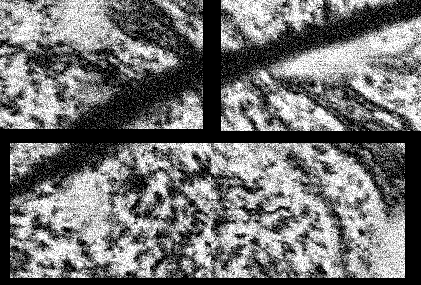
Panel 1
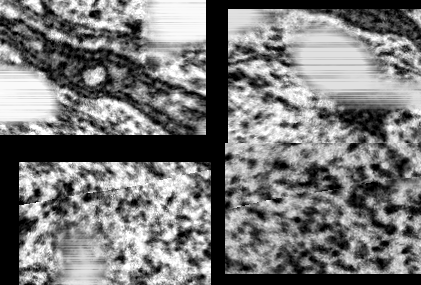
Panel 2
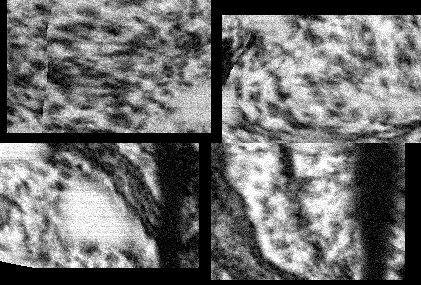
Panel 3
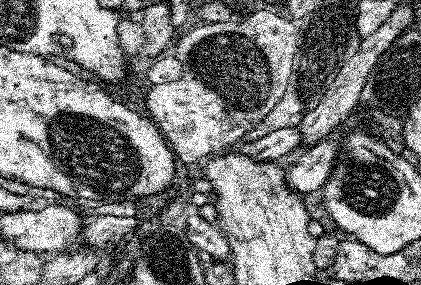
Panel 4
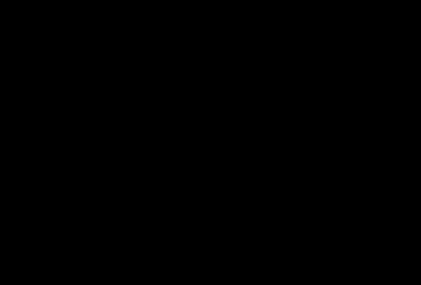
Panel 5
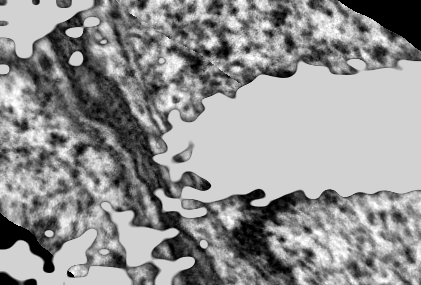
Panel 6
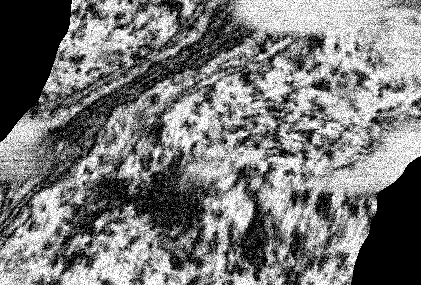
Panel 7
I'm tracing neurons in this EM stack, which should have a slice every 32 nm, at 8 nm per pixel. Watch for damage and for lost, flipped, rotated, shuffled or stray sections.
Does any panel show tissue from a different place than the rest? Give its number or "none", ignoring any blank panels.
4

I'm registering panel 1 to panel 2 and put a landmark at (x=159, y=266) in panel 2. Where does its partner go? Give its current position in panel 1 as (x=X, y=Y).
(x=254, y=242)

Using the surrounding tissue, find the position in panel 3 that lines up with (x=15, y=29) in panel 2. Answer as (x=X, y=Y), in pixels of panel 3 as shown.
(x=139, y=211)

